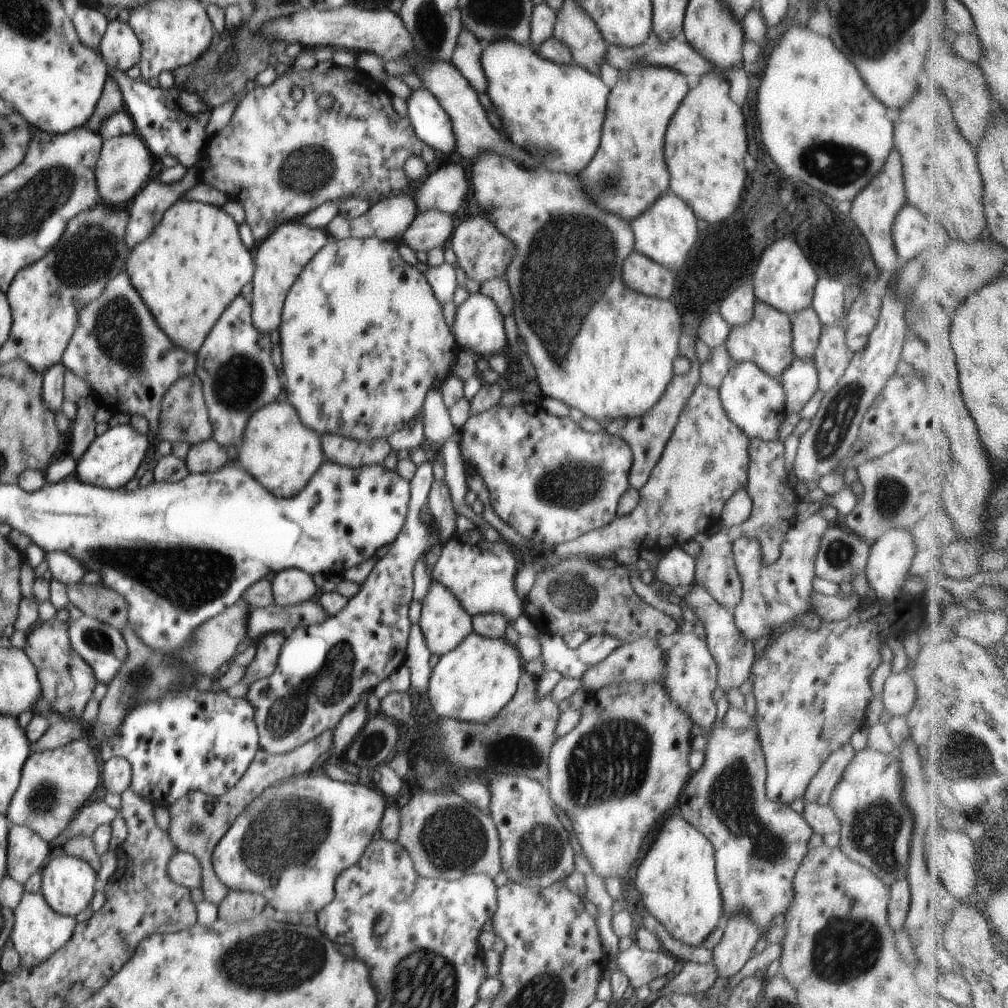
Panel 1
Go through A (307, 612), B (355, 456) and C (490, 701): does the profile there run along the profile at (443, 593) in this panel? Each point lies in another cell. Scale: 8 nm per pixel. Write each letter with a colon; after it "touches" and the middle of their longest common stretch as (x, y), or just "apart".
A: apart
B: apart
C: touches (457, 645)

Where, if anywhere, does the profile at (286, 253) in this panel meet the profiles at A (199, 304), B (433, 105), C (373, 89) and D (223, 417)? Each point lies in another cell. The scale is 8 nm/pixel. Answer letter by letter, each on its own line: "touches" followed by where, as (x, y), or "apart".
A: touches (254, 269)
B: apart
C: touches (278, 225)
D: touches (253, 325)

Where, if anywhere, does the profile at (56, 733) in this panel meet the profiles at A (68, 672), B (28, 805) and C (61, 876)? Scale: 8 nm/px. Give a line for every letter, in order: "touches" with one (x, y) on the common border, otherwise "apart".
A: touches (61, 716)
B: touches (58, 747)
C: apart

